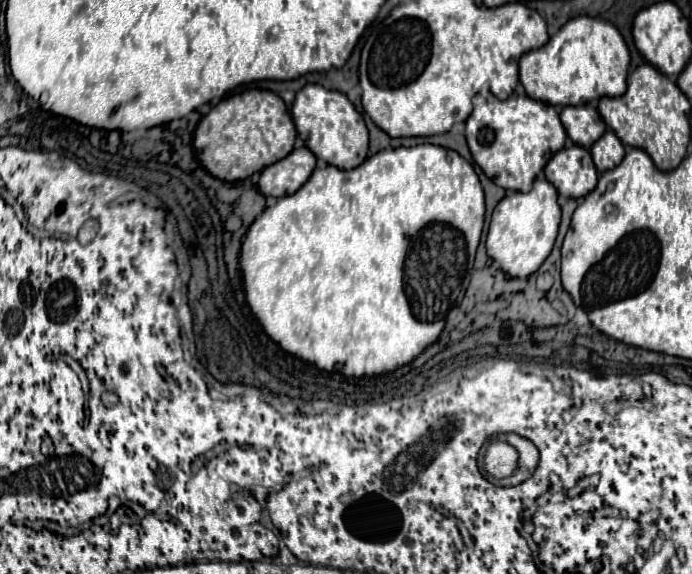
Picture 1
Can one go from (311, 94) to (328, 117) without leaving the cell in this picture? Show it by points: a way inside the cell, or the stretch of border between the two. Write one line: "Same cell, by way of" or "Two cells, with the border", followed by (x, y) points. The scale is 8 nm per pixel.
Same cell, by way of (315, 109)

